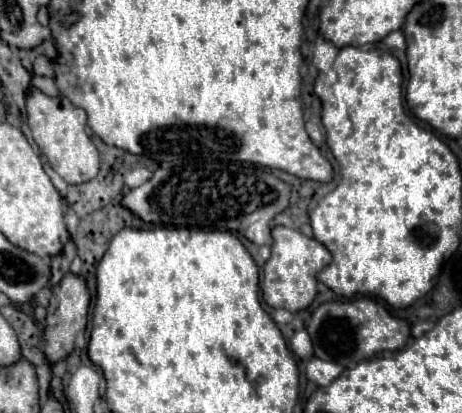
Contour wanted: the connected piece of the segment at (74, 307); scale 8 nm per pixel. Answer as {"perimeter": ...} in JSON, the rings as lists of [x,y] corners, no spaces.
{"perimeter":[[[67,272],[63,276],[63,280],[59,282],[59,286],[53,288],[51,304],[47,308],[47,324],[45,324],[45,356],[51,364],[59,362],[61,358],[65,358],[73,350],[77,332],[81,332],[87,326],[89,302],[91,302],[91,296],[89,296],[87,282],[83,276]]]}

